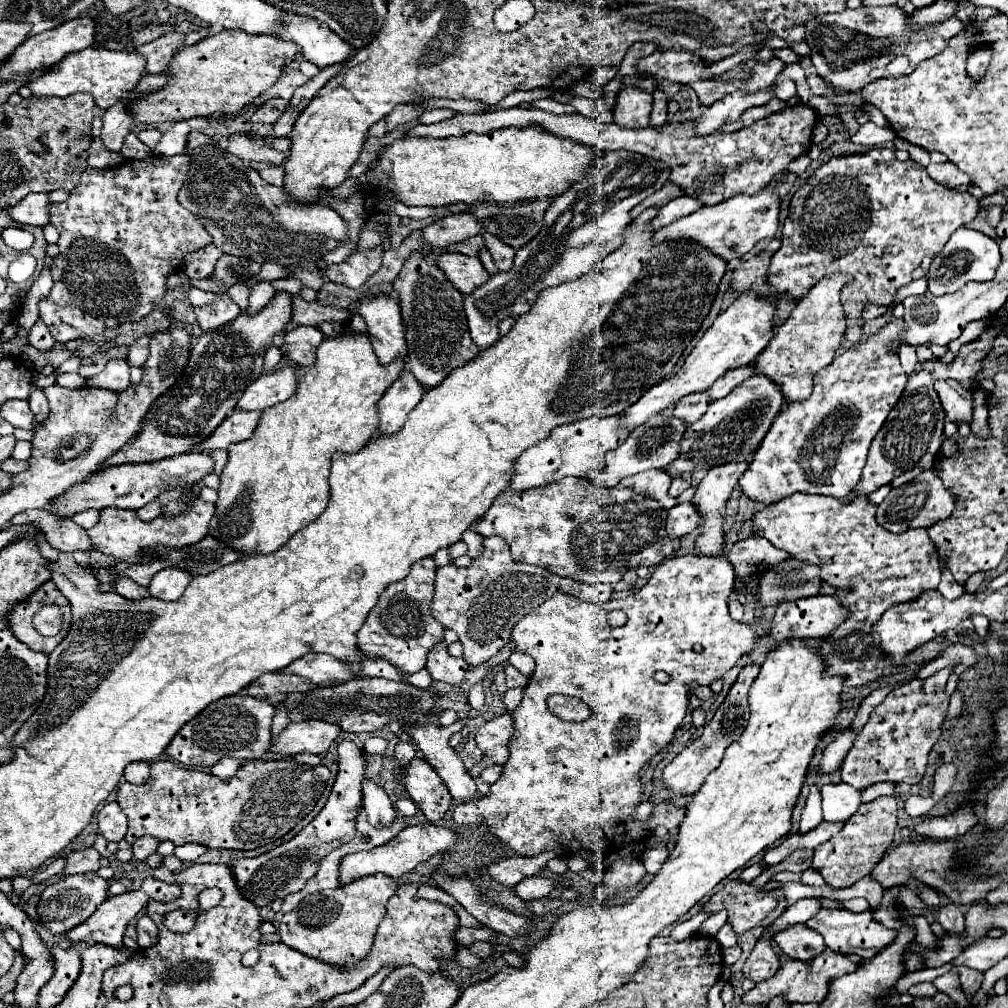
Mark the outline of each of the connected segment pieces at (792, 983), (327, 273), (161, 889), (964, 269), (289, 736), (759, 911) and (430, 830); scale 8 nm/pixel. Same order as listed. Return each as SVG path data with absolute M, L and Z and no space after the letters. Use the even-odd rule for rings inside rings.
M829 948L823 950L817 958L809 960L809 962L787 960L773 978L759 982L753 990L743 994L743 1004L763 1004L763 1002L767 1004L775 996L785 996L785 1000L789 1000L789 1002L823 1002L829 992L829 984L835 978L841 978L853 970L857 970L857 964L853 964L849 958L845 958L843 954L837 954Z
M369 250L369 252L357 252L343 262L343 264L333 264L327 270L321 270L325 278L337 284L345 284L349 288L359 288L367 278L371 278L381 266L381 250Z
M147 878L145 884L139 888L139 890L133 890L133 892L125 892L121 896L113 896L113 898L107 898L83 924L75 926L73 930L69 930L65 934L65 940L71 942L71 944L77 944L77 942L99 942L99 944L105 944L105 946L111 946L111 948L117 948L117 950L123 950L123 932L125 928L133 922L133 918L137 916L137 912L147 906L147 902L151 898L159 900L159 902L169 902L173 898L177 898L181 894L179 886L171 886L171 884L165 884L165 882L159 882L155 878Z
M959 228L955 230L955 234L949 238L949 242L943 246L943 250L933 258L929 274L927 274L927 282L929 282L929 292L933 292L935 296L943 296L943 294L951 294L957 292L963 284L971 282L971 280L991 280L993 274L997 272L997 266L1001 264L1001 250L997 240L985 236L979 230L969 230L969 228Z
M301 720L291 722L281 734L271 736L271 752L275 754L323 754L335 742L341 728L321 720Z
M729 880L705 904L705 908L711 912L725 908L729 912L729 922L737 934L743 934L749 928L757 926L775 906L777 896L769 892L767 896L757 898L757 888L751 888L751 884L737 880Z
M431 822L407 826L405 830L401 830L401 834L397 834L397 838L391 838L389 842L385 842L385 846L377 846L369 852L347 854L345 858L341 858L339 884L349 884L353 880L359 880L359 878L371 876L371 874L385 874L385 876L397 880L399 876L411 872L417 864L421 864L445 850L453 850L459 844L463 844L463 836L447 826L439 826L439 824L431 824Z

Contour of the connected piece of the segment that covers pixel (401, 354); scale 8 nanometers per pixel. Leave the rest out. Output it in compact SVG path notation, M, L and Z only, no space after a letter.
M377 296L363 300L359 306L359 314L363 316L371 346L379 356L383 366L391 362L407 362L407 344L403 338L403 318L399 304L389 296Z

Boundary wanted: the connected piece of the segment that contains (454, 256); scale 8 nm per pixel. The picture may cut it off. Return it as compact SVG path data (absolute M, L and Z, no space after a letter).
M443 252L435 264L445 272L449 282L463 294L471 294L477 286L485 284L489 280L487 270L479 262L479 258L471 258L459 252Z

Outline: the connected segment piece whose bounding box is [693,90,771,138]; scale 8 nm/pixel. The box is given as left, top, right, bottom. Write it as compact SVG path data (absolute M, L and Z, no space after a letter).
M769 90L755 92L755 94L743 94L743 92L729 94L729 96L721 98L721 100L713 102L701 116L697 116L693 120L695 134L701 136L701 138L705 138L711 132L719 130L723 124L737 120L741 116L741 112L745 112L747 108L751 108L751 106L763 106L769 100L771 100Z

